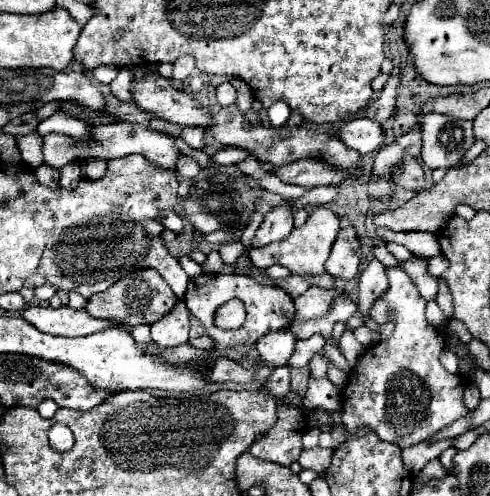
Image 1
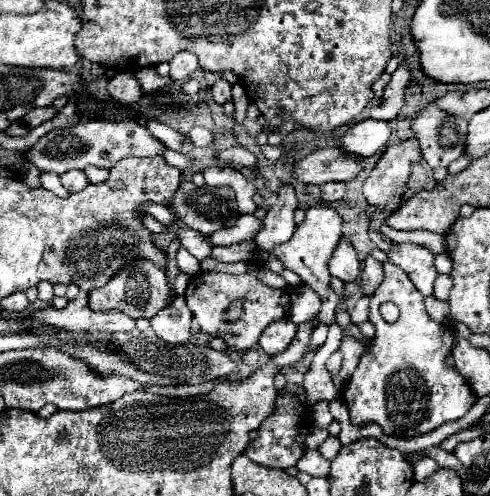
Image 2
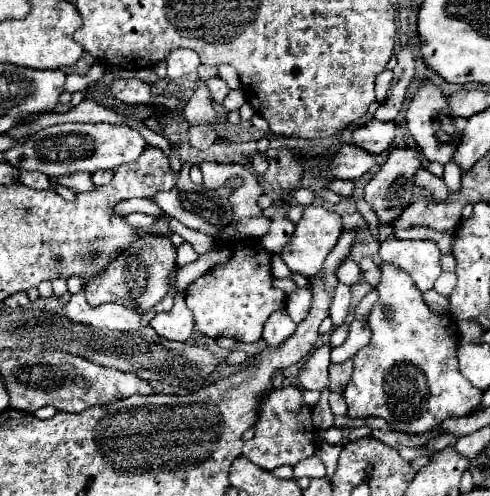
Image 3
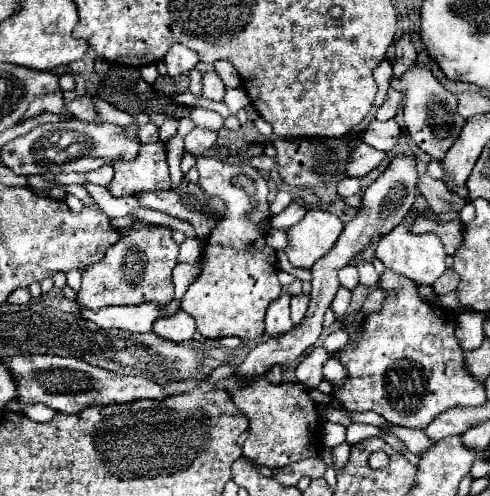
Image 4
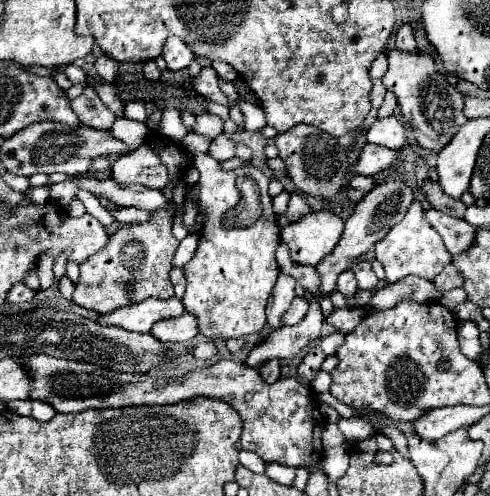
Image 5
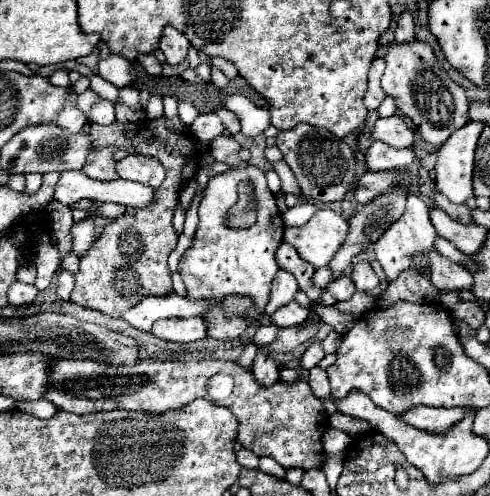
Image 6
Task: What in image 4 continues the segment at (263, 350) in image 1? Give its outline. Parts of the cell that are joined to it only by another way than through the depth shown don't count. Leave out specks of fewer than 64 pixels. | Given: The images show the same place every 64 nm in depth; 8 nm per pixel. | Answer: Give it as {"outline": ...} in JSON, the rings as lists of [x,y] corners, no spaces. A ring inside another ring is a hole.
{"outline":[[[280,270],[278,280],[282,284],[282,296],[276,298],[268,306],[268,312],[266,312],[266,334],[270,334],[270,336],[280,336],[280,334],[294,328],[294,324],[290,320],[290,298],[292,298],[292,294],[288,292],[288,286],[294,282],[294,276]]]}

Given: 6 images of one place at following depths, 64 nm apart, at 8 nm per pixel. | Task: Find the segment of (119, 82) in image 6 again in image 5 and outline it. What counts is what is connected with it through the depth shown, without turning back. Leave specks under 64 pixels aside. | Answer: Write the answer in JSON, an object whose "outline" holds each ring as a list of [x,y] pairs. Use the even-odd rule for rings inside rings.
{"outline":[[[100,56],[96,60],[96,72],[104,82],[116,82],[118,80],[118,62],[110,56]]]}

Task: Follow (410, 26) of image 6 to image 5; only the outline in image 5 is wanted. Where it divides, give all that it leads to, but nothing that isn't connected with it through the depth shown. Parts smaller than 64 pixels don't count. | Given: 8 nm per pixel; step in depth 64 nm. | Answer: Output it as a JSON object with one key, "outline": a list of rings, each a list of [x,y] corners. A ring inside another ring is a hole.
{"outline":[[[410,22],[402,24],[396,32],[396,48],[402,48],[402,50],[416,50],[416,40],[414,40],[414,32],[412,32],[412,26]]]}

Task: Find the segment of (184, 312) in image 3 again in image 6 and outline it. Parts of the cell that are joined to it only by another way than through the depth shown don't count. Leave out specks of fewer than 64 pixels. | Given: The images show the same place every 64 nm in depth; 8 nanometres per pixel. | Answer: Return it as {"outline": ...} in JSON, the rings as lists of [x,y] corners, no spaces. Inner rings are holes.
{"outline":[[[194,316],[194,318],[164,318],[164,320],[158,320],[150,332],[162,340],[190,344],[190,342],[208,338],[208,324],[204,324],[204,320],[198,316]]]}

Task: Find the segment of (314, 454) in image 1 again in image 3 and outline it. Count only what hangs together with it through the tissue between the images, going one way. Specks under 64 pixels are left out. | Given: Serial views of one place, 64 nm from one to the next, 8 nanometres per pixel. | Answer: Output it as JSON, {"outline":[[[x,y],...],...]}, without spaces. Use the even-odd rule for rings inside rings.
{"outline":[[[310,456],[308,460],[300,460],[300,464],[294,466],[294,480],[308,476],[308,478],[322,478],[326,474],[326,468],[318,456]]]}

